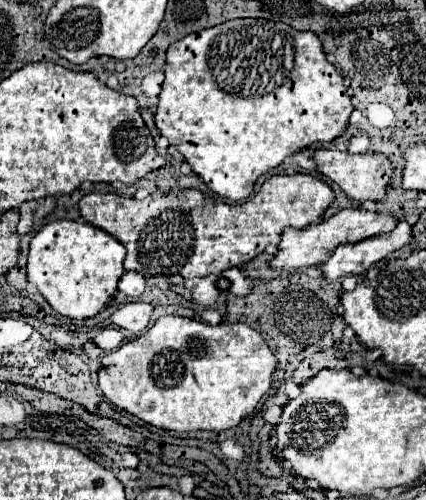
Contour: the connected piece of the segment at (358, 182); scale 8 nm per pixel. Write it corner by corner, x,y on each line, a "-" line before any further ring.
316,149
314,151
314,161
318,165
318,171
332,179
348,199
354,201
380,201
386,193
386,185
392,177
392,163
378,153
364,153
364,155
352,155
346,151
336,151
336,149

